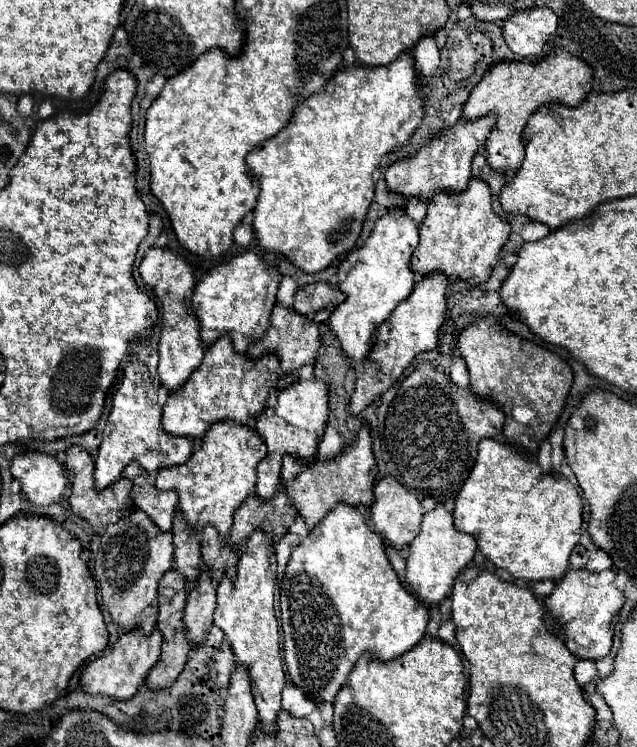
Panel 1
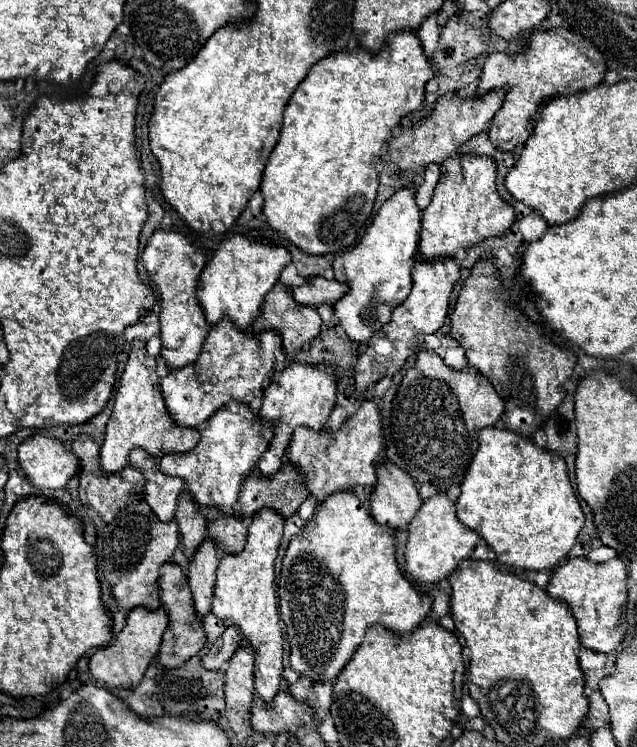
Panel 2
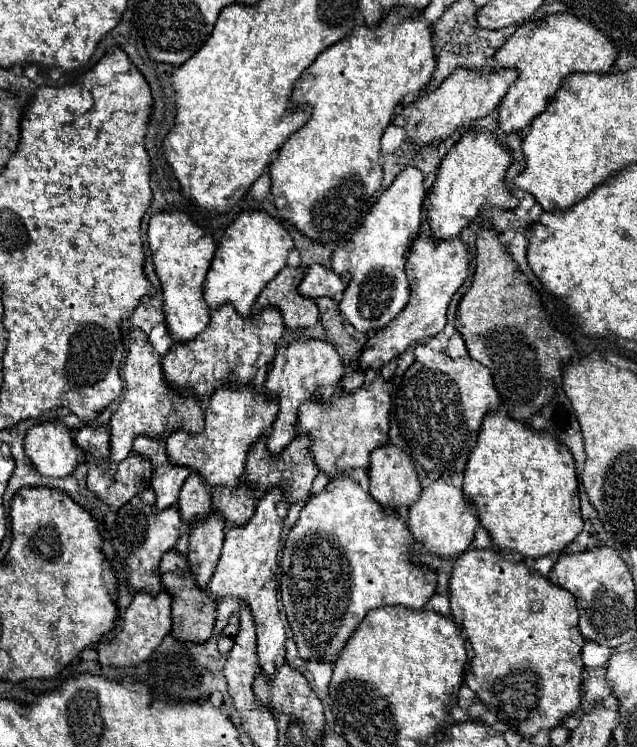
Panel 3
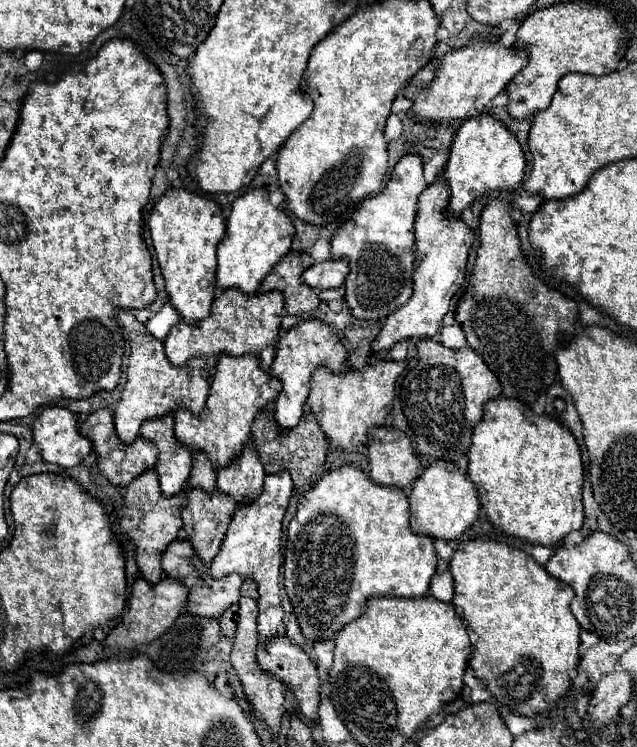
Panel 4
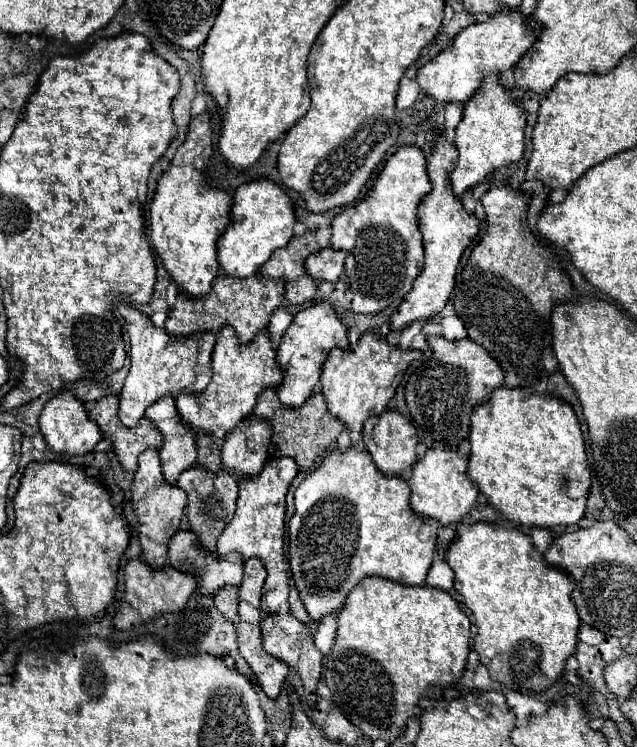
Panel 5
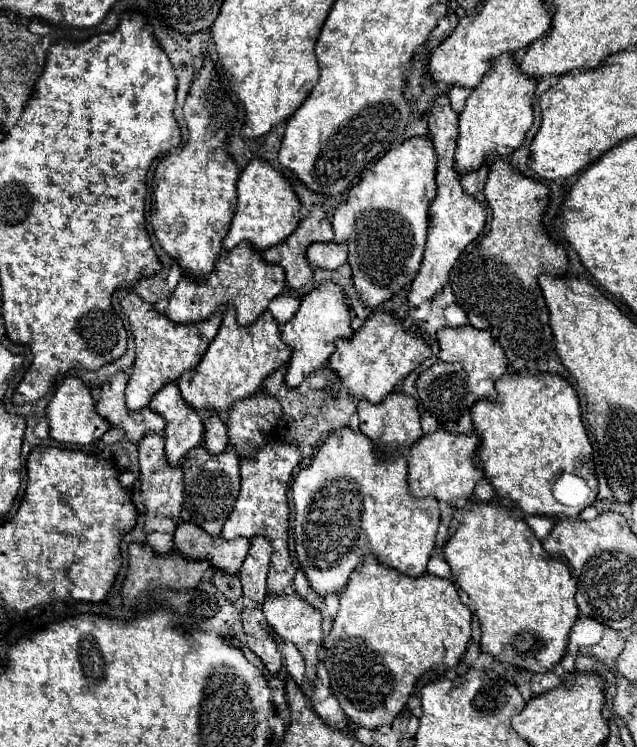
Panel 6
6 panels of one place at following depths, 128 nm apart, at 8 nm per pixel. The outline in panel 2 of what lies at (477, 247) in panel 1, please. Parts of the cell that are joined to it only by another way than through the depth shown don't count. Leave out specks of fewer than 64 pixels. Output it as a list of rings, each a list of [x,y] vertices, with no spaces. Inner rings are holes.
[[[462,154],[456,158],[448,158],[442,166],[442,176],[434,188],[432,202],[422,212],[422,230],[420,230],[420,256],[424,260],[456,256],[458,248],[470,248],[474,242],[480,242],[488,236],[502,236],[516,218],[516,210],[500,198],[496,190],[496,162],[488,156],[480,154]]]

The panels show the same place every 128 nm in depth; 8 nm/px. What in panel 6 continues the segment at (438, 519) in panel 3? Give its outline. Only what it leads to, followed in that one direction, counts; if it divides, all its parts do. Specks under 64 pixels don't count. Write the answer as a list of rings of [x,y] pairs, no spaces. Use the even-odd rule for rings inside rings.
[[[436,430],[432,434],[424,434],[418,442],[414,442],[408,450],[408,482],[410,492],[416,498],[436,496],[436,500],[444,500],[450,506],[458,506],[466,502],[476,482],[484,476],[482,468],[476,462],[476,450],[480,446],[480,436],[472,430],[468,434],[450,434],[446,430]]]

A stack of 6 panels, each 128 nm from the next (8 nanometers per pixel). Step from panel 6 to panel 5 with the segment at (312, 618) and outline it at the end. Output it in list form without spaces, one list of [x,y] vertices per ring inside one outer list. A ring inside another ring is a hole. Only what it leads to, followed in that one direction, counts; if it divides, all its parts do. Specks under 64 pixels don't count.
[[[278,612],[272,616],[264,616],[264,620],[262,620],[264,648],[270,652],[270,656],[284,660],[288,666],[298,670],[298,674],[304,682],[304,690],[308,694],[310,706],[316,704],[316,684],[318,684],[320,672],[322,672],[322,654],[316,650],[312,638],[314,636],[312,636],[310,628],[306,624],[302,624],[292,612]]]

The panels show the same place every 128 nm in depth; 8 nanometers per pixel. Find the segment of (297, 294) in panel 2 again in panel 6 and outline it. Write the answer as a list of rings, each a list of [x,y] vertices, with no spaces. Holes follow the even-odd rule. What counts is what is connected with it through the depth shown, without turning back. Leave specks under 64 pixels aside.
[[[314,242],[308,246],[306,256],[312,266],[336,270],[348,260],[348,242]]]

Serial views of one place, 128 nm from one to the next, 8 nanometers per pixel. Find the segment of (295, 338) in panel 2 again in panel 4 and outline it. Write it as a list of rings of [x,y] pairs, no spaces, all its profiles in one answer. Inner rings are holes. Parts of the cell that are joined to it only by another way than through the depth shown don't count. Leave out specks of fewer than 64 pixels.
[[[290,250],[286,256],[280,258],[280,262],[272,268],[272,272],[262,280],[258,292],[262,294],[270,290],[280,290],[284,294],[288,314],[312,312],[318,306],[320,298],[314,288],[302,282],[302,272],[312,264],[314,260],[307,253]]]

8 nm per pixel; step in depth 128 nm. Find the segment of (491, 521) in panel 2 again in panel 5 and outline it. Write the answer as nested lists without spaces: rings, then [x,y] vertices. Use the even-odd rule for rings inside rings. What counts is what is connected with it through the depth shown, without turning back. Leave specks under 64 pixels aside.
[[[500,386],[484,404],[474,408],[470,444],[468,476],[506,520],[554,528],[576,526],[584,516],[591,470],[586,464],[578,416],[562,398]]]

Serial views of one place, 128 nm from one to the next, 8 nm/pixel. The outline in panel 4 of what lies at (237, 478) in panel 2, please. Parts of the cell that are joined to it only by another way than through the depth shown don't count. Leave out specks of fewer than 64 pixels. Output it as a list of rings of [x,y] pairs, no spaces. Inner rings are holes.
[[[222,354],[216,364],[210,396],[202,412],[192,414],[186,408],[176,410],[174,432],[178,442],[192,450],[206,452],[216,470],[224,468],[242,450],[242,444],[250,440],[250,426],[256,414],[262,408],[274,406],[274,400],[280,394],[280,388],[282,388],[282,382],[260,368],[260,358],[256,354],[242,354],[240,358]]]

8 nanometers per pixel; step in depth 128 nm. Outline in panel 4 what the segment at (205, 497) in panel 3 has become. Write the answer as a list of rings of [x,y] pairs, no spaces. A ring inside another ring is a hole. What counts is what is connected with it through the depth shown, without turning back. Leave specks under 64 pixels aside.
[[[194,452],[194,466],[192,466],[188,484],[192,488],[202,488],[206,492],[216,490],[216,472],[208,456],[204,456],[204,452]]]

